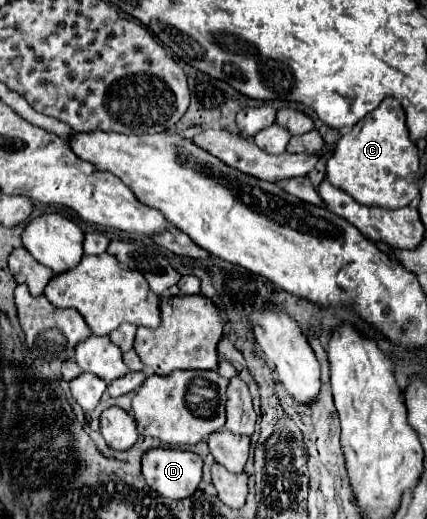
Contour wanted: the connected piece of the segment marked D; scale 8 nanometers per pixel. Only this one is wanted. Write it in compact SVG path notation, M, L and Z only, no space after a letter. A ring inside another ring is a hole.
M152 449L144 455L146 483L160 495L180 501L190 497L202 479L202 457L182 449Z

